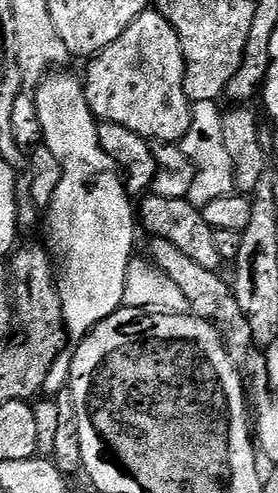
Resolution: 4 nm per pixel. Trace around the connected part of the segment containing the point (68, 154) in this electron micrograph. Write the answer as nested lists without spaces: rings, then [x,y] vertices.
[[[56,71],[45,77],[35,86],[34,96],[38,107],[42,144],[54,151],[54,159],[58,159],[62,167],[62,183],[58,183],[58,191],[54,191],[54,199],[46,210],[46,245],[54,262],[56,290],[60,293],[64,326],[68,328],[69,338],[79,343],[92,332],[94,326],[114,315],[123,306],[126,271],[134,256],[132,248],[136,245],[138,217],[134,212],[133,198],[124,190],[124,182],[116,167],[116,161],[110,159],[106,151],[102,151],[102,143],[98,139],[100,126],[98,119],[90,111],[83,84],[64,72],[68,71]]]

